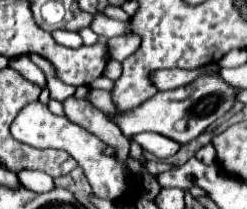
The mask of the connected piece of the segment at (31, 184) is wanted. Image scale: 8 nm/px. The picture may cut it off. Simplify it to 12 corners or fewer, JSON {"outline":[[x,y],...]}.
{"outline":[[22,171],[18,179],[26,189],[46,193],[54,181],[42,171]]}

